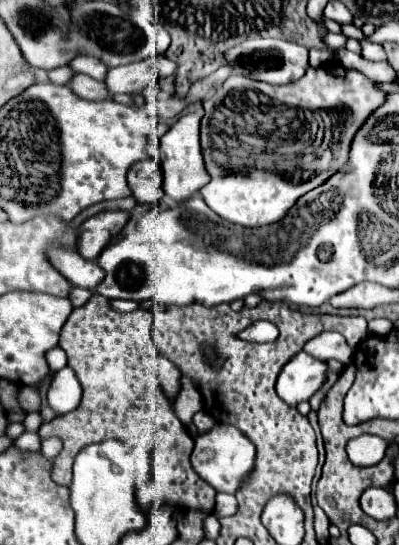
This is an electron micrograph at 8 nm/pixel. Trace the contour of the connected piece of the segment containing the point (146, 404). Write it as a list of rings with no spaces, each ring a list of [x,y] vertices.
[[[97,293],[89,303],[73,309],[69,315],[61,329],[59,347],[67,353],[67,365],[75,371],[83,387],[83,399],[69,415],[41,425],[41,439],[59,437],[63,441],[63,449],[53,461],[51,477],[57,485],[69,487],[71,459],[75,453],[89,443],[117,439],[137,455],[134,461],[141,467],[136,470],[135,488],[147,487],[153,494],[161,493],[159,499],[167,501],[167,505],[209,513],[213,509],[215,489],[195,475],[190,462],[193,439],[175,415],[175,401],[163,393],[159,384],[158,349],[151,336],[152,323],[151,311],[117,313],[109,307],[109,299]]]

